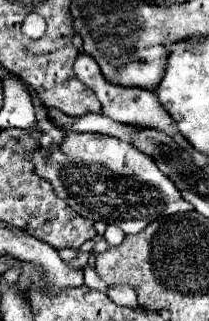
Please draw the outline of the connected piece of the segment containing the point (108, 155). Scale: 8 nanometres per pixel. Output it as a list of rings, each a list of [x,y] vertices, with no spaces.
[[[71,132],[71,134],[67,134],[65,142],[59,148],[47,150],[47,152],[43,148],[39,148],[35,152],[33,162],[35,162],[35,172],[39,176],[47,178],[53,184],[55,194],[59,198],[63,198],[73,210],[77,210],[79,214],[83,214],[85,218],[91,218],[91,220],[101,218],[107,224],[117,224],[125,234],[141,232],[149,222],[153,222],[155,218],[161,218],[163,214],[193,210],[193,204],[181,196],[181,190],[157,168],[155,160],[149,154],[137,150],[135,146],[131,146],[127,142],[111,138],[111,136]]]

